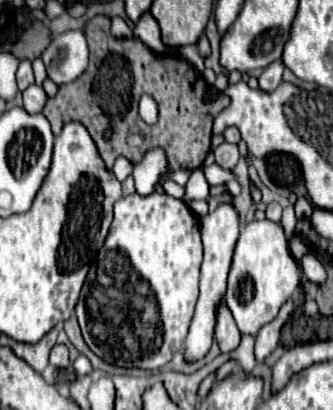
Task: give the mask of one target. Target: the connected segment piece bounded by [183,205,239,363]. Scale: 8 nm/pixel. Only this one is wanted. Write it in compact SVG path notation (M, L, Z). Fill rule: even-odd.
M221 205L213 213L201 219L201 237L203 237L203 247L205 247L205 257L201 265L201 295L195 307L195 315L189 327L189 335L183 343L183 357L185 361L199 361L203 359L211 343L215 339L215 321L217 321L217 311L223 301L223 293L227 289L227 273L231 269L231 259L233 259L233 249L239 237L239 215L233 205Z

